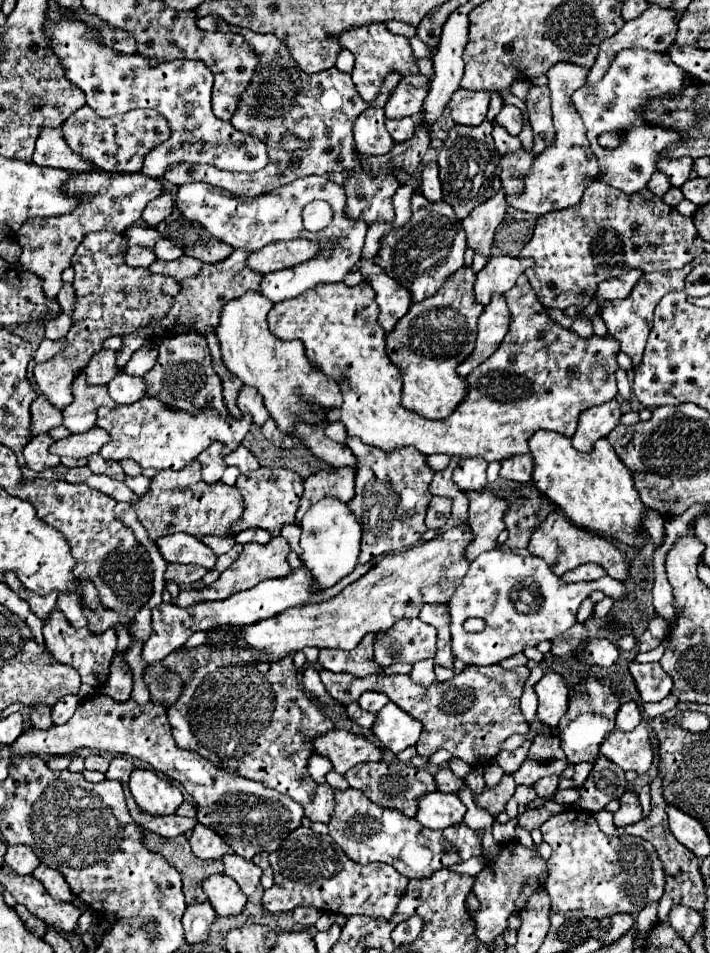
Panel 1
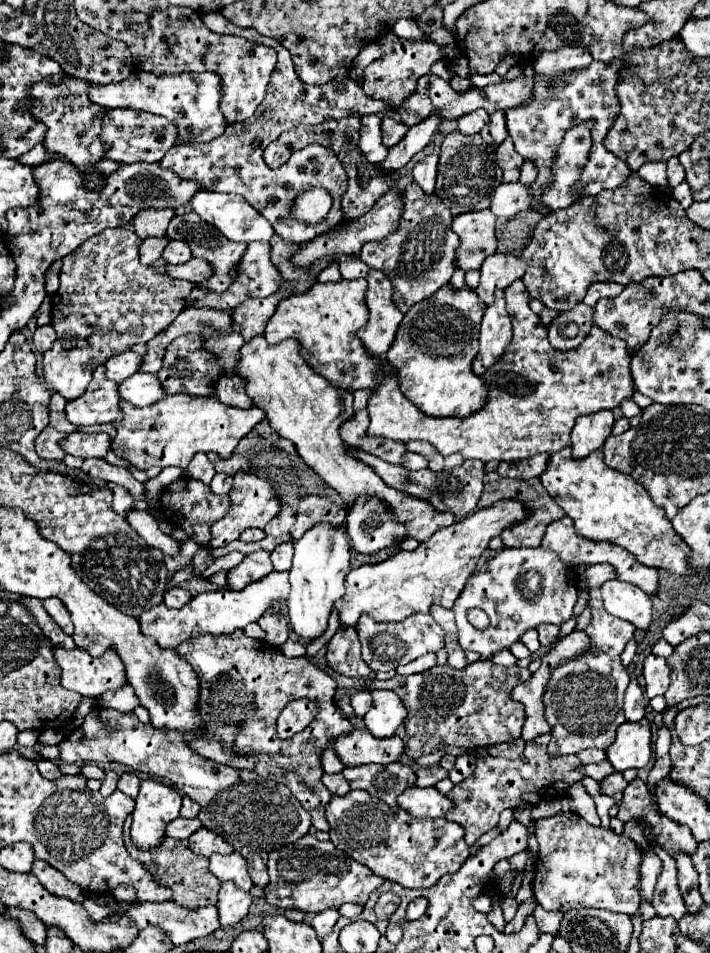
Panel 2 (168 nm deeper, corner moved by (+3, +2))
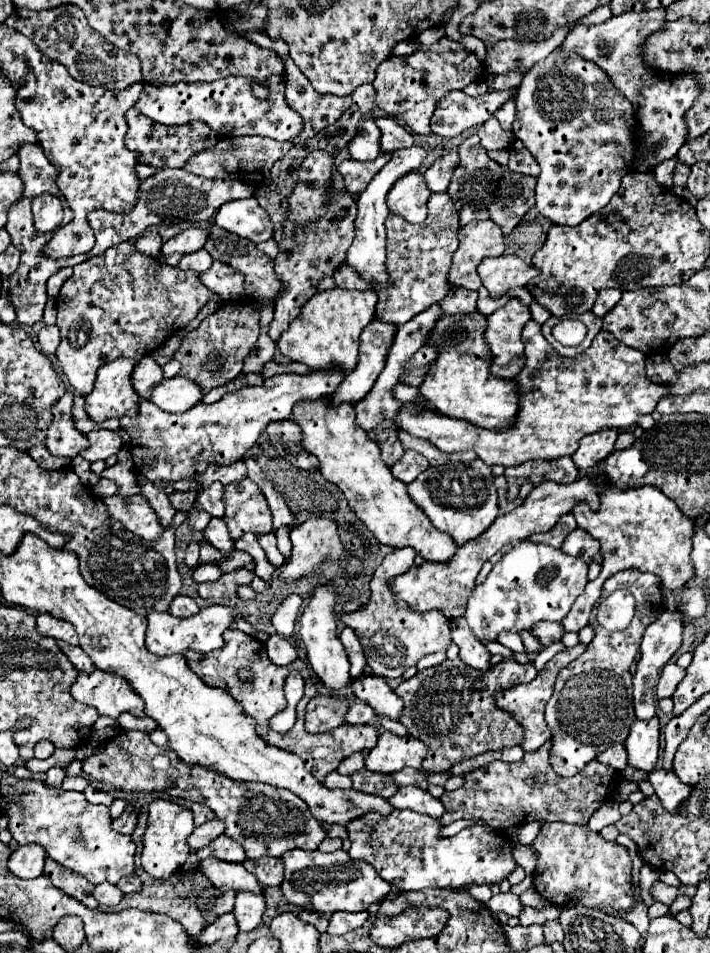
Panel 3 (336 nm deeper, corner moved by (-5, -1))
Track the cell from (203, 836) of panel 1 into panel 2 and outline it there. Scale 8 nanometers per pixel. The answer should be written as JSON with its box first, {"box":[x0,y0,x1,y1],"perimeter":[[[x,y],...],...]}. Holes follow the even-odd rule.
{"box":[189,828,233,856],"perimeter":[[[199,828],[199,832],[195,832],[193,836],[189,836],[189,850],[199,854],[199,856],[211,856],[215,852],[219,854],[231,854],[233,848],[215,832],[207,830],[207,828]]]}

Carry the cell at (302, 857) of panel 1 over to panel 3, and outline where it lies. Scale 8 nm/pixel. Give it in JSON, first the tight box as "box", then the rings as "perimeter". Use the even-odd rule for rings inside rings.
{"box":[281,849,391,913],"perimeter":[[[293,849],[287,851],[281,861],[285,865],[285,879],[281,883],[283,897],[289,903],[301,905],[317,913],[365,911],[373,901],[383,899],[391,889],[391,885],[381,879],[369,863],[351,859],[343,849],[335,853]]]}

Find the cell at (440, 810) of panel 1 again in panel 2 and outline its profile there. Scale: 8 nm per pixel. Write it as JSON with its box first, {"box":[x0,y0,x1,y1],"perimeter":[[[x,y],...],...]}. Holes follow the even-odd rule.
{"box":[397,788,453,820],"perimeter":[[[409,788],[397,798],[399,806],[405,808],[413,818],[425,820],[425,818],[445,818],[449,808],[453,808],[453,802],[443,796],[437,788]]]}

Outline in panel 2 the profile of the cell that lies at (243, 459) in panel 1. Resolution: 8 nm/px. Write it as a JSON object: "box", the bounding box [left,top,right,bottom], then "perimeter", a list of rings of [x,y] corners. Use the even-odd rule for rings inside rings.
{"box":[215,454,249,474],"perimeter":[[[233,454],[231,458],[221,458],[221,460],[217,460],[215,462],[215,470],[217,472],[225,472],[225,474],[235,474],[235,472],[239,472],[239,470],[247,470],[249,468],[249,460],[247,458],[243,458],[241,454]]]}

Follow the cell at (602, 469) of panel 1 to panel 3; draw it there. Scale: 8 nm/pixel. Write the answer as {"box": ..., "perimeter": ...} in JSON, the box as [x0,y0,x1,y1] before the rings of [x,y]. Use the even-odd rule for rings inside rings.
{"box":[561,485,693,633],"perimeter":[[[613,485],[599,487],[601,489],[601,507],[599,511],[591,511],[589,505],[579,503],[573,509],[577,525],[593,535],[601,543],[603,555],[603,571],[595,581],[589,581],[585,593],[573,603],[569,615],[561,621],[563,631],[577,633],[589,623],[589,615],[593,603],[601,597],[603,581],[623,569],[639,569],[649,571],[653,575],[663,577],[663,585],[669,591],[681,589],[693,577],[693,563],[691,563],[691,547],[693,547],[693,519],[681,515],[677,503],[665,497],[657,487],[645,485],[639,489],[625,489],[619,491]]]}

